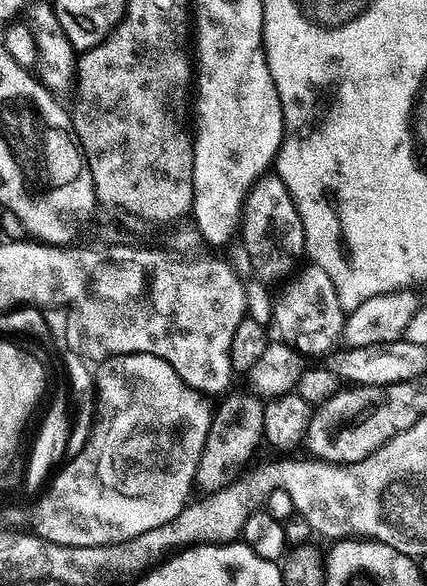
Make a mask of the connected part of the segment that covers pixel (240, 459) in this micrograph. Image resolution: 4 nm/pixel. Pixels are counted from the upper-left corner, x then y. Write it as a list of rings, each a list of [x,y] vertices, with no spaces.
[[[228,393],[223,396],[224,404],[215,408],[210,433],[206,437],[206,445],[202,457],[198,461],[196,470],[197,488],[201,492],[211,493],[220,491],[226,486],[228,474],[235,467],[244,467],[256,455],[260,443],[265,442],[264,437],[264,405],[265,400],[255,393],[248,395],[232,395]]]

